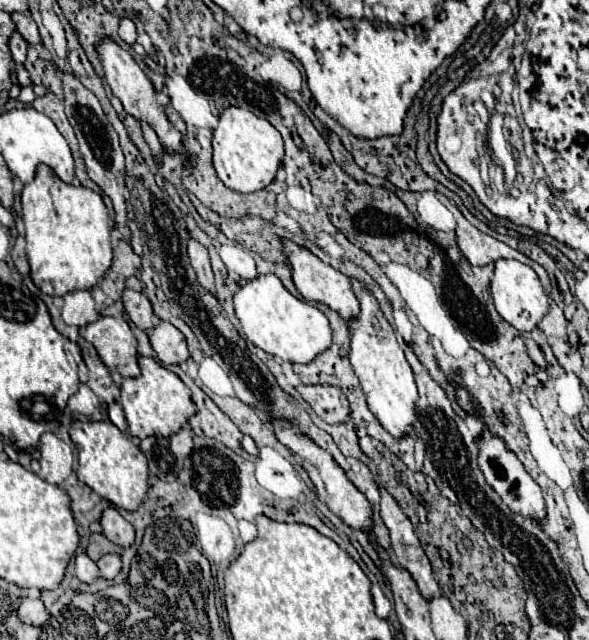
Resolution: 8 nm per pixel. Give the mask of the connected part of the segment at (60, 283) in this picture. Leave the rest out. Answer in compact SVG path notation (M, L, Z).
M41 164L35 180L21 192L23 224L27 230L27 256L35 286L51 296L63 296L73 290L93 288L111 266L111 220L103 198L85 186L65 184L57 174Z

